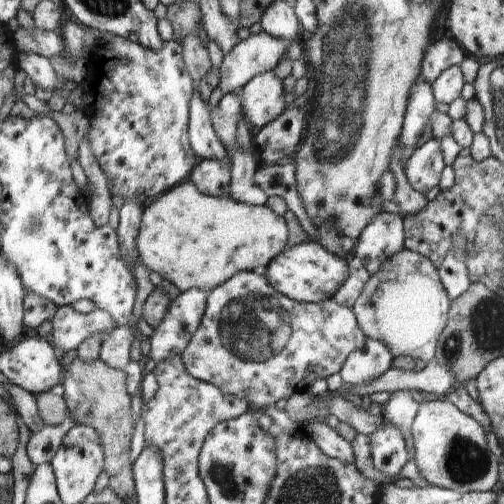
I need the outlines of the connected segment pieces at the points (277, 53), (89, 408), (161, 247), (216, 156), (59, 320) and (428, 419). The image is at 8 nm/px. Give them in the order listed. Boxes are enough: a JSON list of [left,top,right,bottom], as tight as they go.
[[219,30,290,95],[62,358,136,500],[136,178,288,293],[188,86,229,163],[51,305,116,354],[411,401,501,493]]

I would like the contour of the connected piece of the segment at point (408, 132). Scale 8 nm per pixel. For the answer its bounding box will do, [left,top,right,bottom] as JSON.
[400,76,436,164]

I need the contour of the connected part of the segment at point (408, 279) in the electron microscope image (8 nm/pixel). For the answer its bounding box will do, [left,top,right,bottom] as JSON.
[351,249,451,363]

